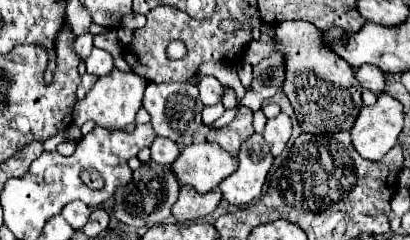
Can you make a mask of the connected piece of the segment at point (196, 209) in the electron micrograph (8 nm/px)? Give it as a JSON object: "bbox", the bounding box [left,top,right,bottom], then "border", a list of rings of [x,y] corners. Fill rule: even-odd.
{"bbox":[172,186,222,222],"border":[[[182,186],[180,196],[178,196],[176,204],[172,206],[172,216],[178,222],[192,222],[192,220],[198,220],[198,218],[212,214],[220,200],[222,200],[220,188],[214,188],[210,192],[200,194],[190,186]]]}

